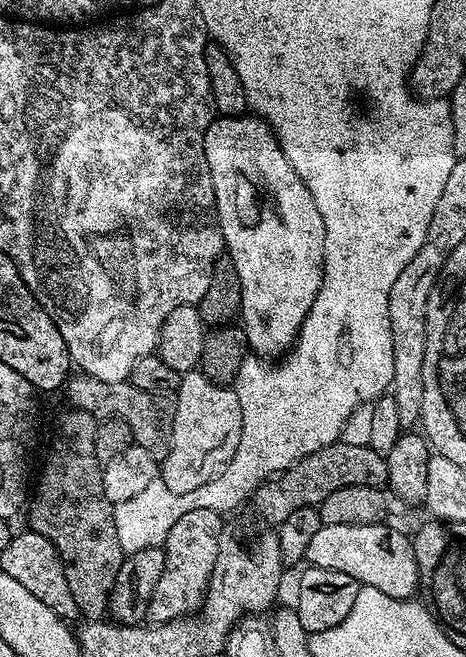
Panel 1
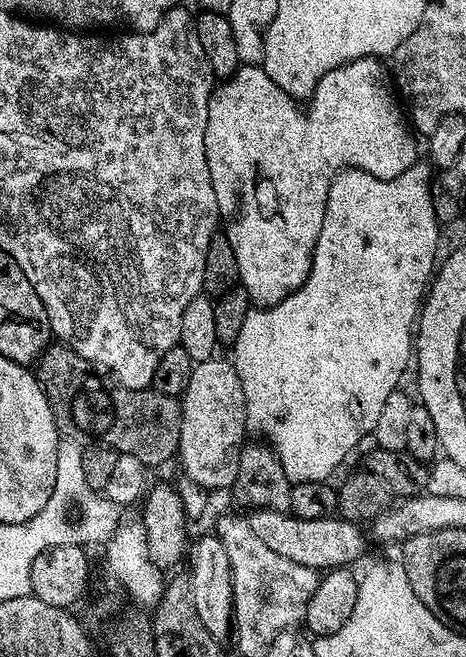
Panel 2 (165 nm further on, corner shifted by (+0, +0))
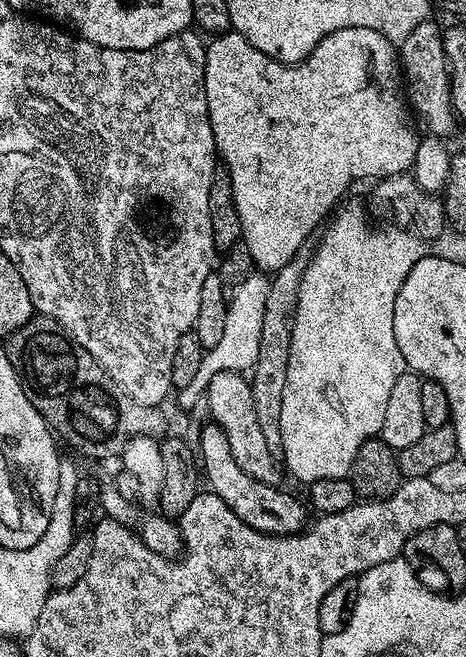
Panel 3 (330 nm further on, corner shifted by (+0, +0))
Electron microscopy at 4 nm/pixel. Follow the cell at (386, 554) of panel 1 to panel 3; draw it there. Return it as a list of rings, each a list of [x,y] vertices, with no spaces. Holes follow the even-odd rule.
[[[214,423],[205,424],[205,428],[200,432],[198,460],[202,465],[203,479],[212,493],[222,498],[222,502],[226,502],[226,506],[230,506],[230,510],[234,510],[234,514],[238,514],[238,518],[246,522],[246,526],[262,534],[293,536],[296,532],[303,532],[306,527],[305,505],[300,505],[290,493],[283,492],[283,487],[267,484],[246,474],[238,466],[238,462],[234,462],[234,456],[230,454],[230,442],[226,442],[224,431]]]

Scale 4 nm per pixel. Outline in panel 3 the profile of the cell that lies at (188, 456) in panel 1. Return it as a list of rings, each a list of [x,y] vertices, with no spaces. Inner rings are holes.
[[[238,372],[216,373],[209,379],[209,386],[206,389],[206,406],[207,404],[208,412],[212,415],[209,416],[211,423],[218,425],[226,434],[226,442],[230,442],[230,454],[234,456],[234,462],[238,462],[238,466],[246,474],[250,474],[267,484],[279,485],[281,483],[280,472],[282,476],[282,468],[277,457],[276,460],[272,457],[273,445],[266,442],[266,438],[262,435],[262,426],[258,426],[258,414],[254,414],[254,394],[252,393],[251,383]]]

